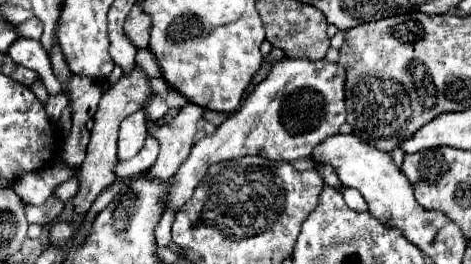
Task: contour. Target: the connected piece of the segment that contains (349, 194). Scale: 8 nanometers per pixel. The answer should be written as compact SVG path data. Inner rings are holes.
M342 187L342 195L344 195L344 201L346 201L346 205L348 205L350 209L354 209L354 211L368 211L366 201L364 201L364 197L362 197L360 191Z

